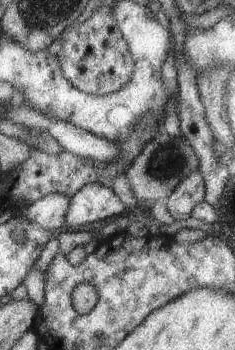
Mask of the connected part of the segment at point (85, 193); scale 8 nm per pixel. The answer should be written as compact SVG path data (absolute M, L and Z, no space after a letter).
M85 184L69 199L65 225L83 226L96 220L119 216L126 210L111 187L103 184Z

